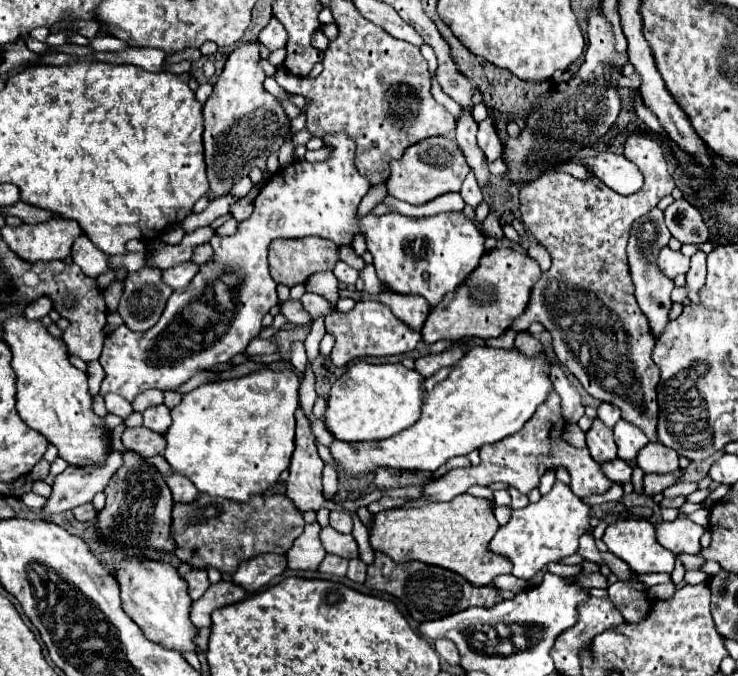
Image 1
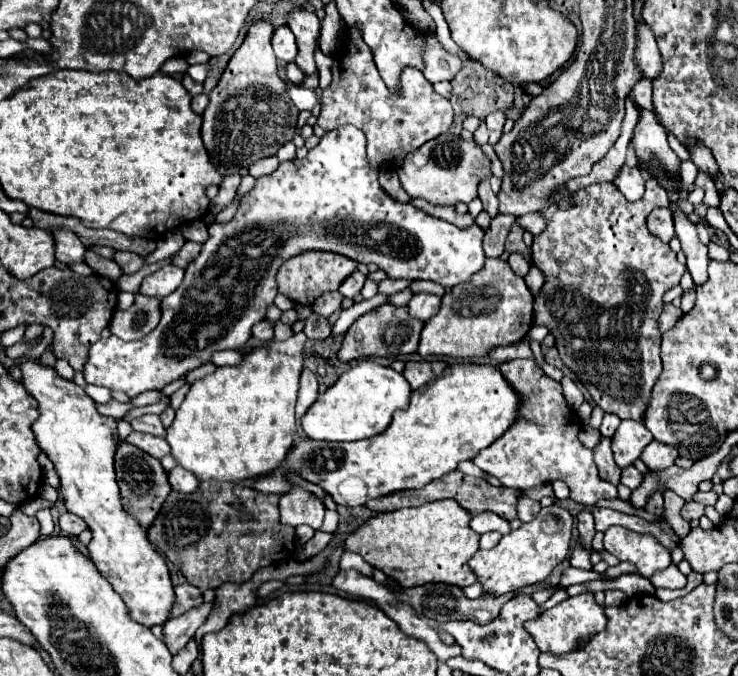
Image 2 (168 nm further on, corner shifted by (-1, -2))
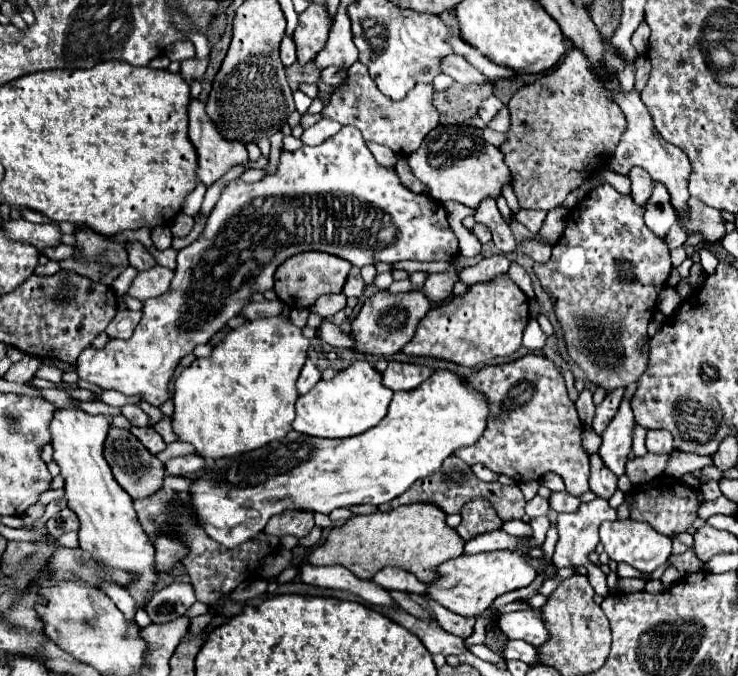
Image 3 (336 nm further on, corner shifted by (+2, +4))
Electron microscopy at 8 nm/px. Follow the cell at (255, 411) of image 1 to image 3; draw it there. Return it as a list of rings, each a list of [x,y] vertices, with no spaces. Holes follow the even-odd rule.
[[[283,313],[275,315],[275,317],[261,317],[261,319],[255,319],[255,321],[247,321],[245,325],[237,327],[237,329],[231,329],[223,341],[219,345],[213,347],[211,355],[205,357],[205,359],[195,359],[175,381],[175,393],[173,393],[173,401],[175,401],[175,413],[171,417],[173,421],[173,431],[177,433],[177,437],[181,441],[187,441],[187,443],[193,443],[195,449],[197,449],[197,455],[201,457],[209,457],[209,459],[221,459],[221,457],[233,457],[233,455],[239,455],[239,453],[245,453],[245,451],[253,451],[253,449],[259,449],[263,445],[267,445],[269,441],[273,439],[283,439],[289,431],[291,431],[291,421],[295,419],[295,401],[299,397],[297,389],[295,389],[295,381],[301,373],[301,367],[307,359],[307,347],[309,347],[309,339],[305,339],[301,335],[301,329],[295,327],[291,323],[289,317],[285,317]]]

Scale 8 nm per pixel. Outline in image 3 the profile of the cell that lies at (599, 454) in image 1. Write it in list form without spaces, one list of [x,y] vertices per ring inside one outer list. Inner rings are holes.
[[[591,455],[589,463],[591,463],[589,489],[601,499],[611,499],[613,493],[617,491],[617,477],[603,465],[599,455]]]

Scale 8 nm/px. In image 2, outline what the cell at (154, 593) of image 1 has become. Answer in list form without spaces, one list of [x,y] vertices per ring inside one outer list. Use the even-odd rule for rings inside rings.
[[[24,359],[18,367],[26,391],[38,403],[40,415],[32,425],[36,441],[60,475],[60,493],[68,511],[82,517],[92,531],[92,541],[88,543],[90,559],[126,601],[128,615],[136,623],[144,627],[164,625],[172,615],[174,585],[164,557],[150,545],[138,521],[122,507],[114,473],[118,421],[100,415],[96,401],[82,387],[62,379],[54,367],[44,365],[40,359]]]

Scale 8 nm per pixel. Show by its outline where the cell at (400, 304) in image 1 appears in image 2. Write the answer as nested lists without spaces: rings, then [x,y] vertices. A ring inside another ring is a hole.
[[[416,293],[408,303],[408,313],[420,321],[428,321],[440,309],[440,297],[430,293]]]

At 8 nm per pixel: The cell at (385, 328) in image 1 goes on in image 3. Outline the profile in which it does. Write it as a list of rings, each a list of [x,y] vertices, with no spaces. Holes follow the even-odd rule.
[[[379,291],[377,295],[369,297],[361,307],[359,315],[353,321],[353,339],[355,351],[373,353],[373,355],[393,355],[401,351],[413,337],[419,321],[431,309],[431,301],[421,291],[411,293],[389,293]]]

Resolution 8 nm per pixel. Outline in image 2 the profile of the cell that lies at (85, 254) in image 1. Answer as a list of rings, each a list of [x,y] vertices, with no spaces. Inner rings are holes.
[[[54,231],[54,239],[56,239],[56,259],[68,265],[74,263],[84,263],[84,255],[86,255],[86,245],[72,233],[72,231]]]

